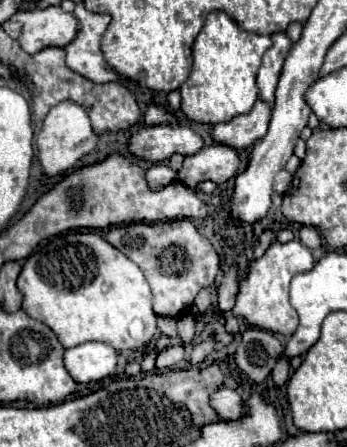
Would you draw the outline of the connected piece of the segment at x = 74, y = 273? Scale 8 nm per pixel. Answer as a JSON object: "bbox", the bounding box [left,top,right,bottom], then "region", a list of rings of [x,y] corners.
{"bbox":[18,232,158,350],"region":[[[70,232],[38,246],[18,276],[18,288],[24,294],[22,308],[48,324],[64,348],[98,340],[116,350],[138,350],[158,332],[144,274],[96,232]]]}

